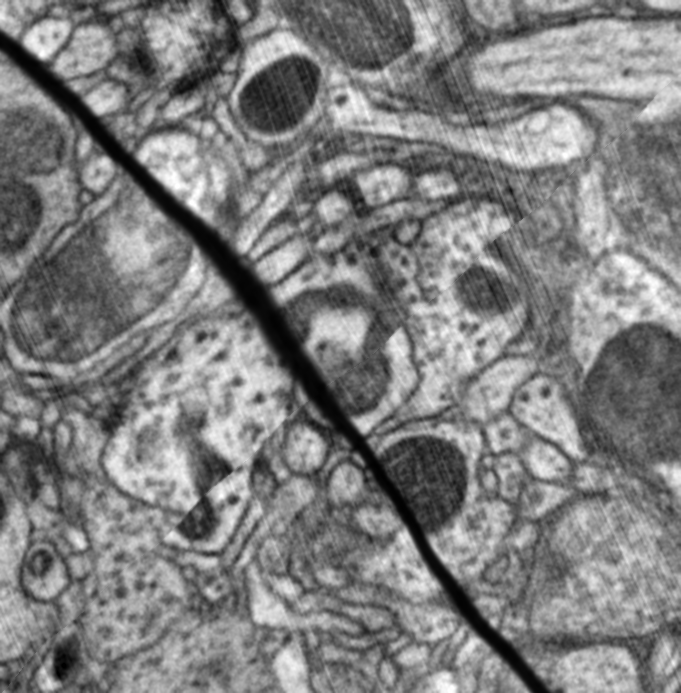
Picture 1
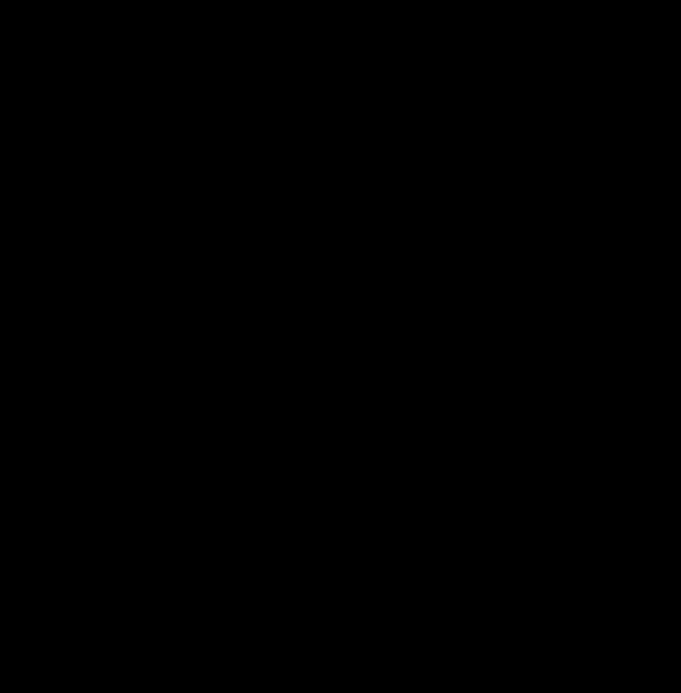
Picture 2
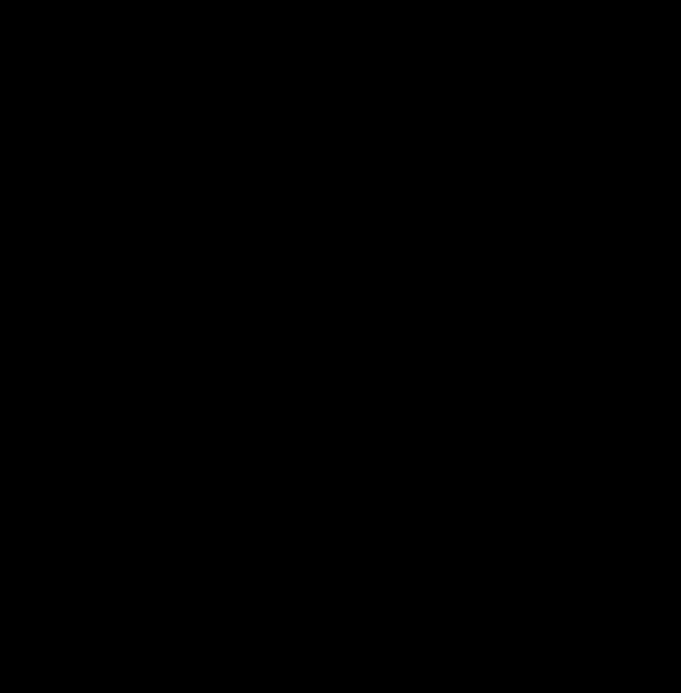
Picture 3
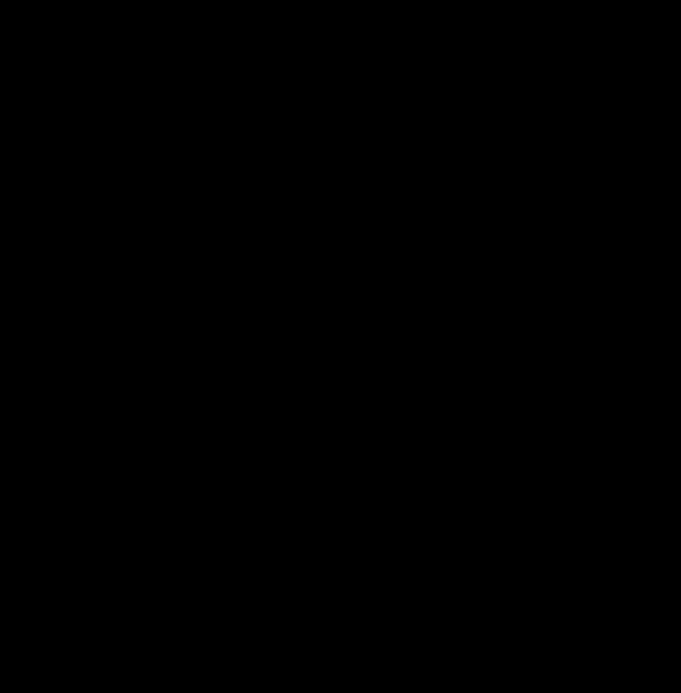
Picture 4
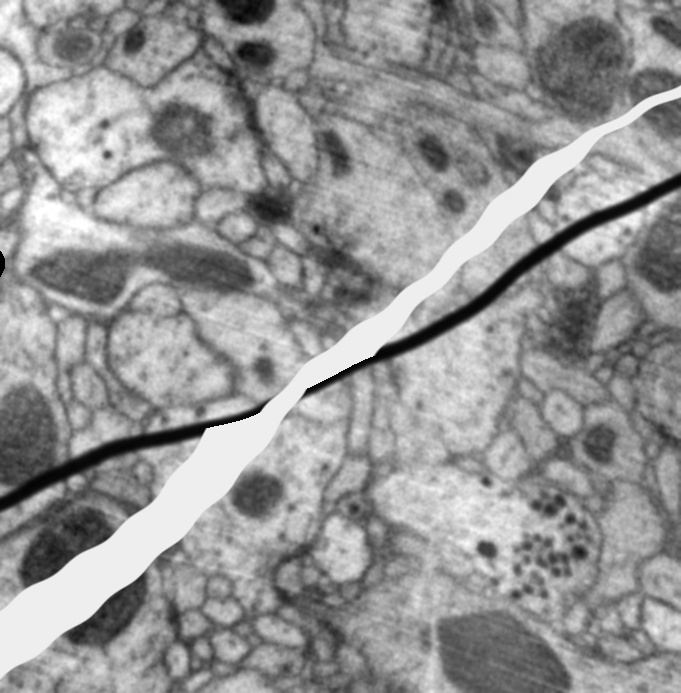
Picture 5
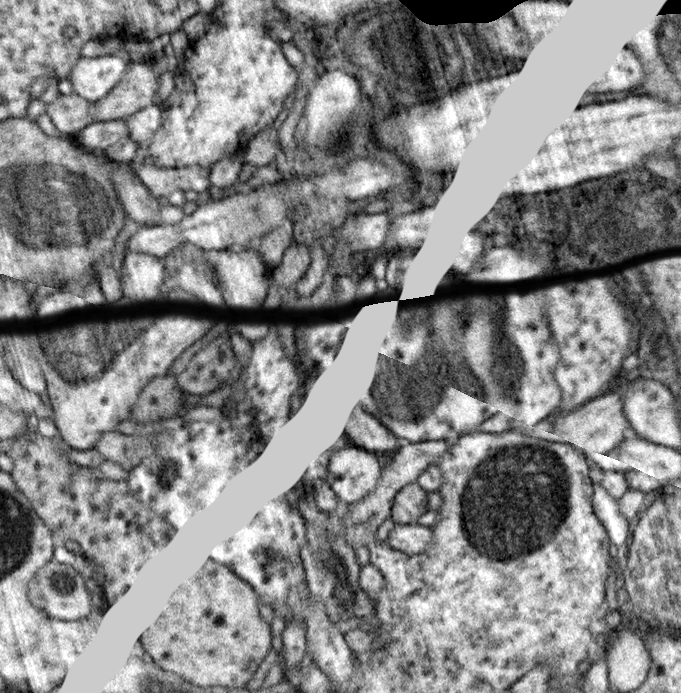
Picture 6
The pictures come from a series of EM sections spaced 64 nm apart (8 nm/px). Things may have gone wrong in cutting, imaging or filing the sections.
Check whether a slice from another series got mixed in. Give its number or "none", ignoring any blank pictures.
5

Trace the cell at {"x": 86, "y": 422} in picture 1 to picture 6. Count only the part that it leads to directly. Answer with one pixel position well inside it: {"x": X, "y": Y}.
{"x": 127, "y": 451}

